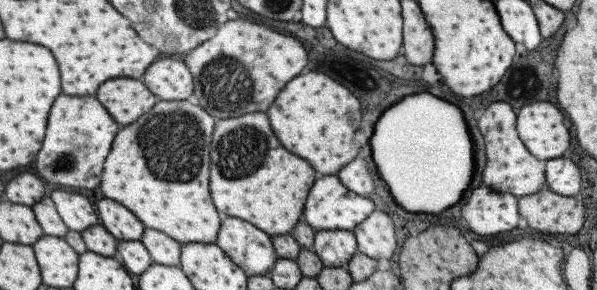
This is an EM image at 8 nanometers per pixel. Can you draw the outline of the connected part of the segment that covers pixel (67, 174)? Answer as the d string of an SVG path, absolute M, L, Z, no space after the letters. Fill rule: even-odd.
M59 95L49 109L43 145L35 155L35 171L49 183L93 189L99 183L101 165L117 129L95 97Z

